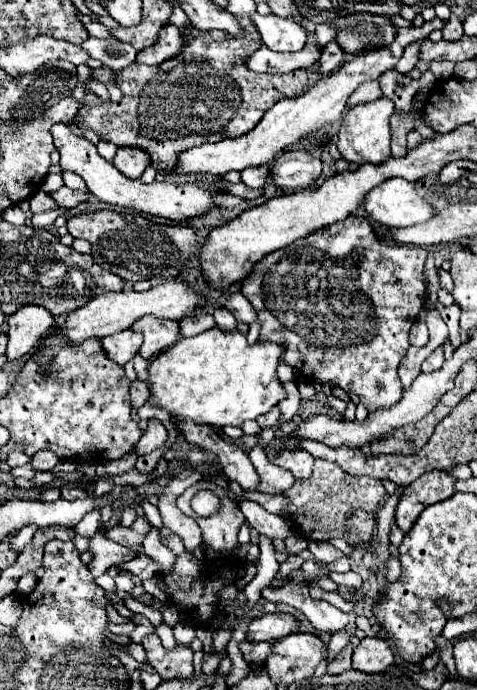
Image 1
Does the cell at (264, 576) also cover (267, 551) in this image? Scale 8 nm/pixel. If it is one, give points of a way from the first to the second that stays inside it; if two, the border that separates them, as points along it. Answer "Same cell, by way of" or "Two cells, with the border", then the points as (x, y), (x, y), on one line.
Same cell, by way of (267, 564)

